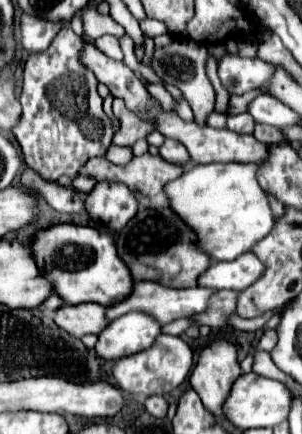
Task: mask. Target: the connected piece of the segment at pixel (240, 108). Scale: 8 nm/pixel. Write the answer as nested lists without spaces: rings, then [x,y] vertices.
[[[261,86],[257,90],[251,90],[251,92],[243,94],[243,96],[231,96],[229,98],[229,110],[227,110],[227,114],[233,116],[233,114],[247,112],[247,102],[251,102],[251,98],[255,98],[255,94],[269,94],[269,90],[267,90],[267,86]]]

